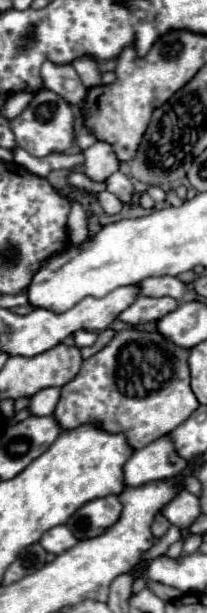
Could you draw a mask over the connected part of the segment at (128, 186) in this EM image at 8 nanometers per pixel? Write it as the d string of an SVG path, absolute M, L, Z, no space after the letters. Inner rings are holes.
M118 171L118 173L114 173L114 175L110 175L110 177L106 179L106 185L108 185L108 191L114 193L124 205L132 205L134 187L132 187L132 181L130 181L126 175L122 175L122 173Z

